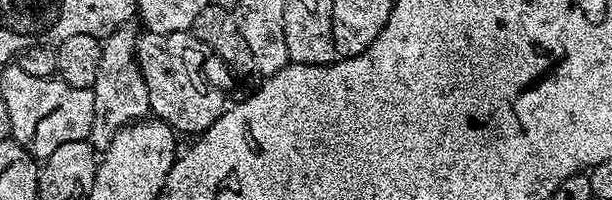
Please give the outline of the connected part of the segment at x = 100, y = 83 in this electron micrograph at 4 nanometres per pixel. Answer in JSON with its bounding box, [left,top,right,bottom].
[89,25,151,153]

